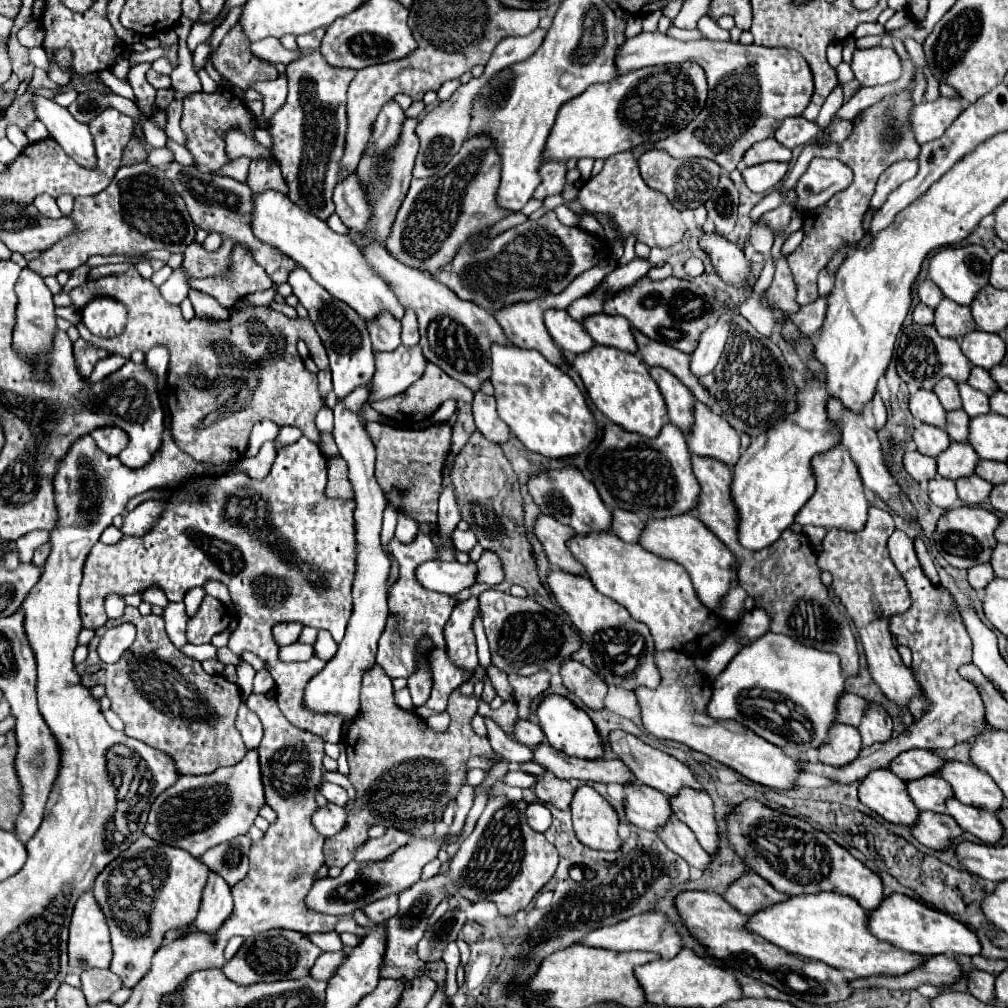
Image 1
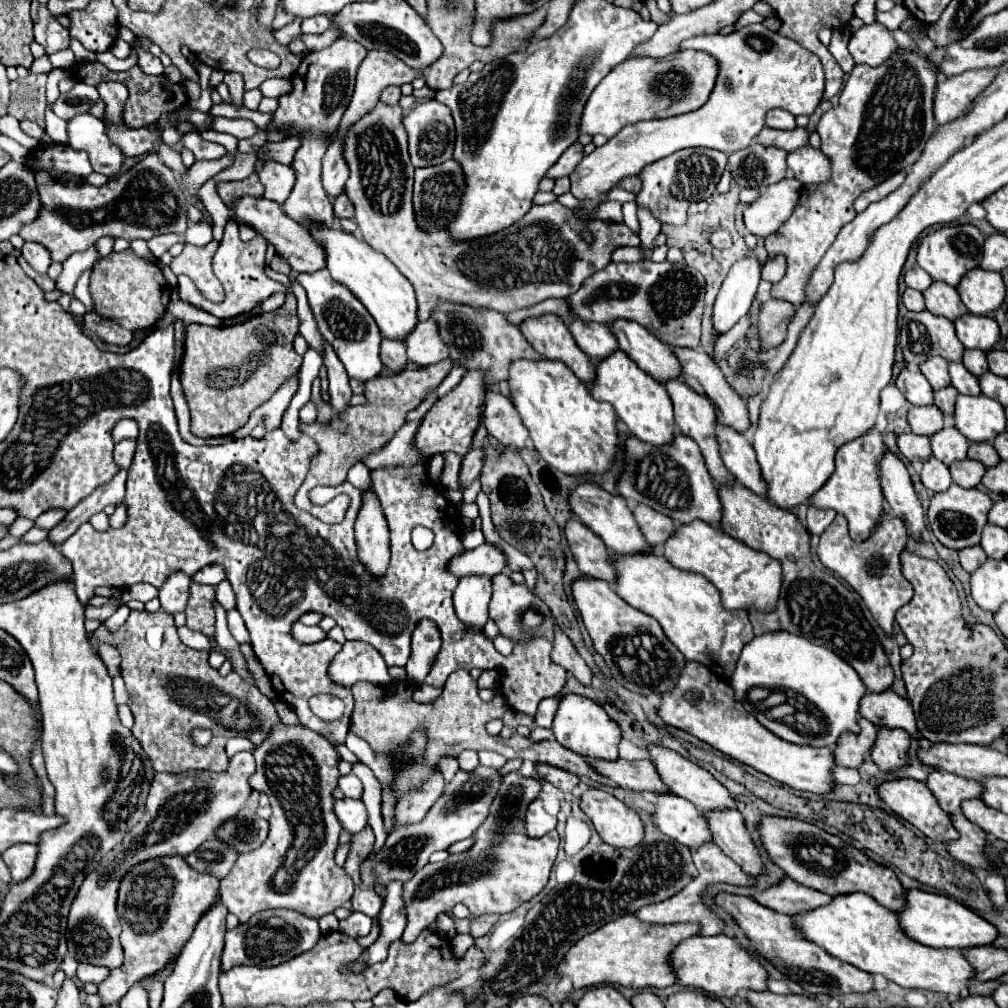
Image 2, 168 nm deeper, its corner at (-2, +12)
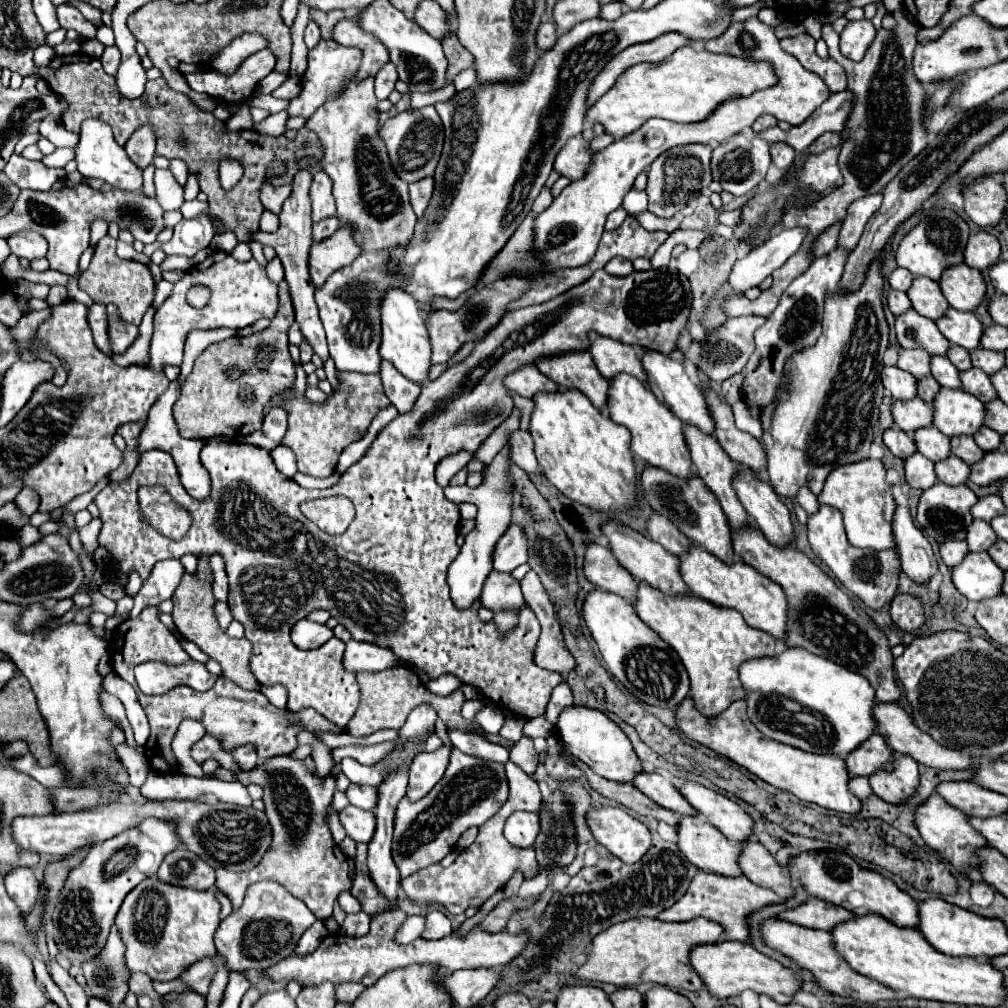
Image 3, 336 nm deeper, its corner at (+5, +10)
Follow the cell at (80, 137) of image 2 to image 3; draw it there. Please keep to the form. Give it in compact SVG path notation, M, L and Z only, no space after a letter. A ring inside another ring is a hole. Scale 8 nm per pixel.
M84 120L82 128L80 128L80 140L78 140L74 152L76 152L78 172L84 178L100 178L122 190L140 190L142 188L140 168L136 168L136 164L126 156L126 150L120 144L116 144L112 130L104 122Z

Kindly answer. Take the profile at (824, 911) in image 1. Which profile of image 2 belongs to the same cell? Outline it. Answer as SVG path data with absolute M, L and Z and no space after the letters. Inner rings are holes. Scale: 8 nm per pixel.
M867 894L835 896L831 904L795 916L799 934L825 948L831 956L853 964L869 974L881 974L903 988L919 988L961 996L975 978L975 968L967 962L963 950L927 948L911 940L899 922L899 916Z

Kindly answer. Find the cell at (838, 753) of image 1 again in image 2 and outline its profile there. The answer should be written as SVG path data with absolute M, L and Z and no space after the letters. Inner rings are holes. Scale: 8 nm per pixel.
M865 718L859 720L859 726L861 726L859 736L843 736L843 740L839 740L835 748L835 758L839 766L859 768L865 756L871 752L877 738L877 728Z

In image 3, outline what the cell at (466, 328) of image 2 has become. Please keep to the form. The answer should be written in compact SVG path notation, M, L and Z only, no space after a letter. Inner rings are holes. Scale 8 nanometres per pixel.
M524 364L522 368L510 372L504 378L504 386L526 398L532 398L532 394L540 390L558 390L558 384L552 382L548 376L544 376L534 364Z

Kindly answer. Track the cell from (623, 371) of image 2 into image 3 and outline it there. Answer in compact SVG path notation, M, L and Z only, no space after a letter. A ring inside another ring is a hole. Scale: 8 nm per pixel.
M618 374L610 380L610 390L608 390L608 402L606 402L606 412L608 416L626 426L632 440L630 440L630 450L644 458L648 464L658 466L668 470L670 474L688 478L692 474L692 462L690 462L690 452L686 448L684 436L682 436L682 422L658 402L658 398L634 376L630 374Z

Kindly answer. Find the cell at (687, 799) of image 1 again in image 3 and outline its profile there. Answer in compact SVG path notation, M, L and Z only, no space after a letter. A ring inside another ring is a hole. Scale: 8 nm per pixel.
M752 840L740 844L740 870L748 876L748 880L762 888L774 890L780 898L792 896L788 870L780 866L760 842Z

